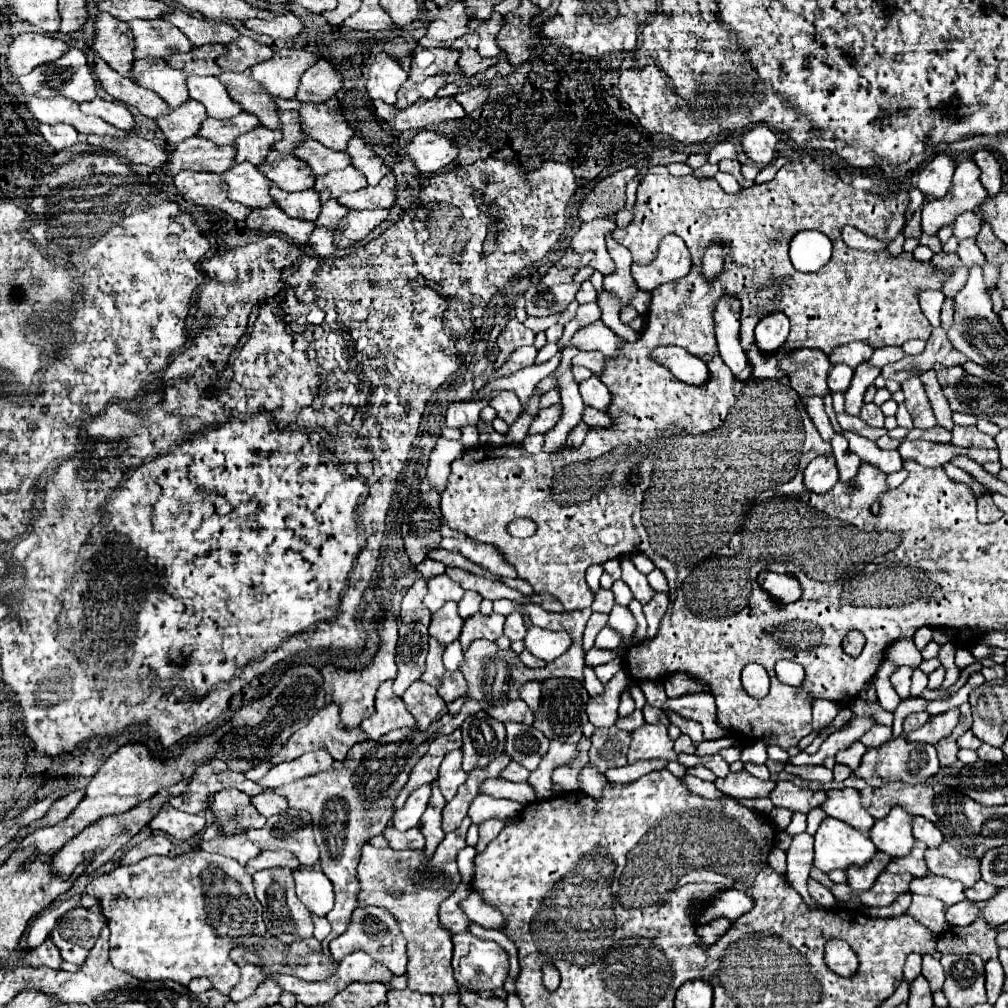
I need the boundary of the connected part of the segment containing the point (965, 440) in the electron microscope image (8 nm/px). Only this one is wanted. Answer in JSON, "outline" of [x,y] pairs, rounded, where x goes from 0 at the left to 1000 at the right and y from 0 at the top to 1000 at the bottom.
{"outline":[[[947,423],[945,427],[945,440],[947,442],[967,442],[967,444],[987,444],[987,437],[975,429],[971,429],[967,423],[965,425],[953,425]]]}

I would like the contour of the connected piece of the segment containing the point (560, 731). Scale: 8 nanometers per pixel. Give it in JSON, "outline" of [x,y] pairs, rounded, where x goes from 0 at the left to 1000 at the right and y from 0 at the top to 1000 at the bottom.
{"outline":[[[545,673],[537,677],[539,690],[537,690],[537,700],[531,706],[531,716],[529,720],[537,724],[545,734],[559,734],[563,738],[572,738],[576,734],[576,722],[582,716],[582,706],[580,700],[584,696],[584,688],[578,683],[576,677],[566,675],[566,673]]]}

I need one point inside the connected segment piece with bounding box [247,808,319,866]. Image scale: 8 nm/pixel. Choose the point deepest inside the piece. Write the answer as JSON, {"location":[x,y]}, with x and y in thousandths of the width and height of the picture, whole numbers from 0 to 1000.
{"location":[290,824]}

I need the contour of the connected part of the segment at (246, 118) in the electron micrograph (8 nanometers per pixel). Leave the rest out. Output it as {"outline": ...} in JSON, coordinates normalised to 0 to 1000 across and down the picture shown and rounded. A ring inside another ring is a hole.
{"outline":[[[239,111],[239,115],[231,115],[227,119],[205,117],[199,123],[195,135],[201,135],[201,137],[205,137],[205,139],[217,143],[217,145],[221,145],[221,143],[231,143],[235,135],[251,129],[253,125],[257,125],[257,119],[253,115],[249,115],[249,113]]]}

